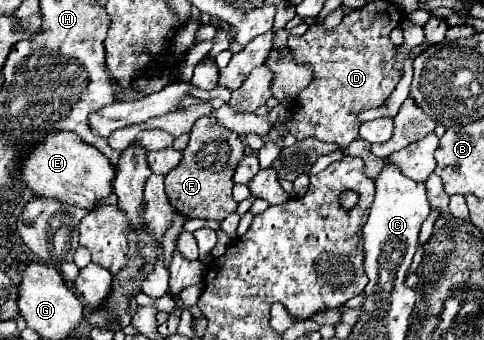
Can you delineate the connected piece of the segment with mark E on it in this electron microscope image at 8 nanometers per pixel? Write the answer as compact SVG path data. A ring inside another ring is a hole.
M59 132L47 134L43 142L35 142L35 150L31 150L23 162L21 186L31 190L35 196L57 198L81 208L97 208L101 206L101 200L113 192L113 178L115 168L107 156L103 156L95 146L85 144L77 134Z

